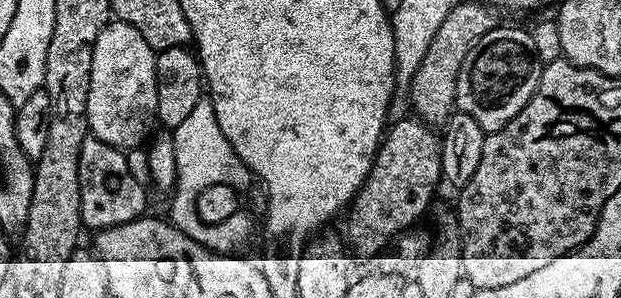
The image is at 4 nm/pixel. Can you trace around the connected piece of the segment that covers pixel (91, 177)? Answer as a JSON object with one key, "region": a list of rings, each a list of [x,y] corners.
{"region":[[[88,137],[80,145],[80,213],[82,226],[97,233],[143,218],[147,188],[136,181],[128,171],[126,151],[104,141]]]}

